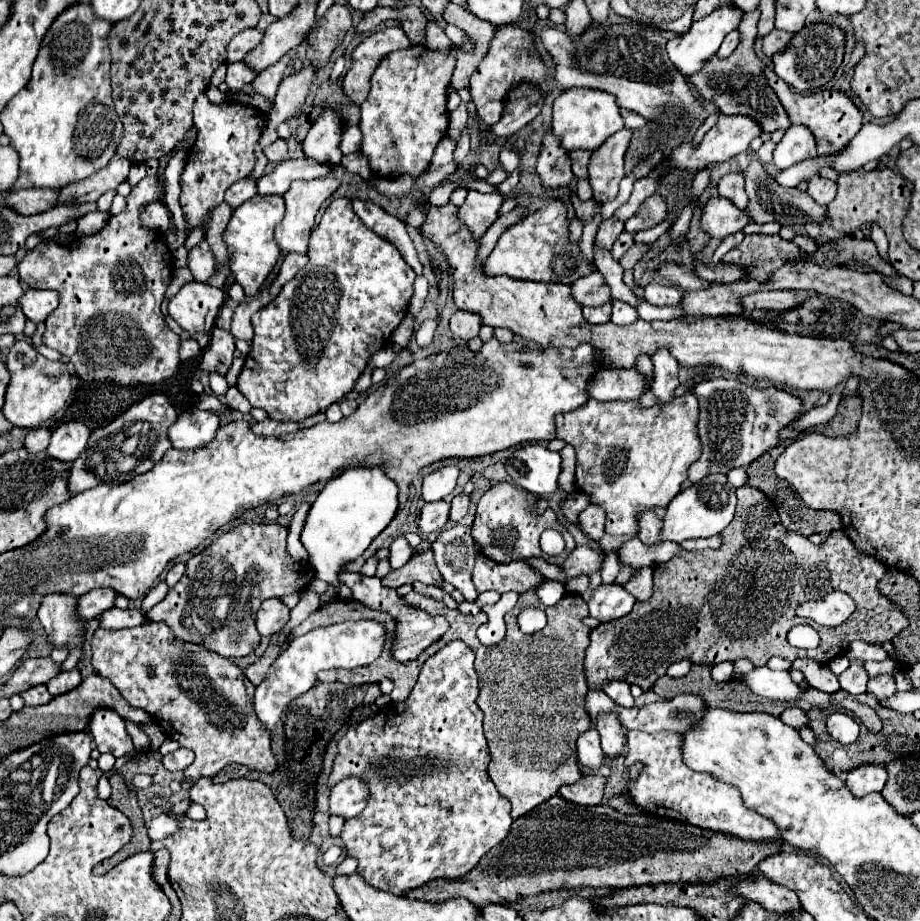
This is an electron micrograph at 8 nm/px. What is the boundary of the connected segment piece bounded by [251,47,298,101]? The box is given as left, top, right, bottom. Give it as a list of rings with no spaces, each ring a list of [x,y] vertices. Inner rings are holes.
[[[295,47],[295,49],[290,50],[287,55],[282,57],[276,64],[260,72],[251,83],[257,93],[260,93],[262,97],[266,97],[268,101],[274,101],[276,91],[278,91],[278,85],[280,85],[280,81],[282,81],[282,77],[284,77],[286,64],[288,64],[290,59],[297,53],[297,48],[298,47]]]

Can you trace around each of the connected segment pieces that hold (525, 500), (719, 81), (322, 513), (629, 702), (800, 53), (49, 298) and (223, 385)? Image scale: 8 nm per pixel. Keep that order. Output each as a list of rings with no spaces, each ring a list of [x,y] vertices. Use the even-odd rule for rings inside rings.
[[[496,483],[488,493],[484,493],[484,497],[478,501],[478,513],[472,525],[472,537],[480,543],[480,549],[484,551],[484,555],[496,563],[512,563],[512,561],[520,561],[520,559],[528,559],[534,555],[542,555],[548,563],[554,565],[562,565],[564,559],[570,555],[570,551],[576,547],[574,537],[566,531],[566,527],[558,521],[558,515],[552,509],[546,509],[544,515],[532,515],[530,507],[532,503],[536,503],[538,497],[526,493],[520,487],[514,487],[510,483]],[[544,529],[556,529],[564,541],[566,541],[566,549],[556,555],[550,557],[540,549],[540,533]]]
[[[750,11],[744,13],[742,23],[738,27],[740,31],[740,45],[736,47],[736,51],[726,57],[720,59],[718,55],[712,55],[712,59],[708,59],[708,65],[704,65],[696,75],[688,75],[688,83],[698,91],[698,95],[704,101],[714,103],[724,115],[748,115],[754,121],[758,121],[762,125],[764,131],[776,131],[776,129],[788,129],[790,121],[788,115],[784,111],[784,107],[780,105],[780,101],[774,97],[772,87],[768,87],[768,79],[764,79],[764,67],[766,63],[760,61],[752,49],[754,39],[757,38],[757,23],[759,21],[760,11]]]
[[[354,467],[330,479],[316,497],[300,537],[306,551],[310,553],[310,563],[316,571],[316,577],[332,585],[338,595],[338,569],[358,559],[368,549],[372,539],[380,535],[394,519],[396,511],[398,485],[388,475],[384,475],[380,467]]]
[[[620,679],[608,681],[608,683],[602,687],[602,691],[604,691],[614,703],[618,703],[618,705],[622,705],[622,707],[632,707],[632,705],[634,705],[634,697],[630,695],[630,685],[624,683],[624,681],[620,681]]]
[[[810,23],[792,35],[792,43],[772,57],[774,73],[796,91],[814,91],[824,87],[842,65],[846,47],[846,35],[832,23]]]
[[[28,289],[22,297],[20,297],[20,305],[24,315],[34,321],[46,321],[46,317],[58,307],[60,297],[56,291],[50,289]]]
[[[212,373],[212,375],[210,375],[210,387],[212,387],[212,391],[214,391],[216,395],[224,395],[226,389],[228,389],[228,383],[226,383],[224,375]]]

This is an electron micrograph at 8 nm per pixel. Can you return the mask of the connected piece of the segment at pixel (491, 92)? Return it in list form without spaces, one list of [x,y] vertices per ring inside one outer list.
[[[498,25],[490,41],[488,53],[484,55],[484,59],[478,63],[476,71],[470,77],[470,93],[478,109],[478,115],[484,119],[488,127],[492,127],[494,123],[500,121],[504,109],[504,97],[510,89],[514,89],[518,83],[542,85],[544,77],[546,77],[546,65],[532,41],[530,31],[520,29],[516,25]]]

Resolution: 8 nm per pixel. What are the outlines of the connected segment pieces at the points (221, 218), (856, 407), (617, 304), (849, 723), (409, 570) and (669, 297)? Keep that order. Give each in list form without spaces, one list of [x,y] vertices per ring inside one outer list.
[[[222,203],[214,209],[214,215],[210,219],[210,225],[206,229],[206,241],[216,257],[216,273],[212,275],[212,279],[208,281],[212,287],[222,287],[226,277],[230,275],[230,267],[228,267],[228,249],[226,243],[222,239],[222,233],[230,221],[232,215],[232,207],[228,207],[228,203]]]
[[[848,395],[846,399],[840,401],[838,415],[832,421],[828,421],[826,425],[816,425],[814,431],[826,437],[850,435],[860,421],[860,411],[862,411],[862,399],[858,395]]]
[[[612,301],[612,323],[616,325],[630,325],[638,319],[638,313],[634,307],[630,307],[624,301]]]
[[[836,711],[836,713],[828,715],[826,725],[828,725],[828,731],[832,733],[832,737],[840,743],[854,743],[858,737],[858,723],[848,713]]]
[[[424,551],[424,553],[418,553],[414,555],[402,569],[398,571],[390,571],[382,583],[386,587],[394,587],[398,589],[400,585],[404,583],[414,583],[414,581],[422,581],[426,585],[434,585],[434,587],[442,587],[444,581],[438,573],[438,567],[436,567],[436,561],[434,561],[434,555],[432,551]]]
[[[648,283],[644,287],[644,297],[652,305],[676,305],[682,299],[680,291],[672,295],[672,285],[664,285],[664,283]]]

